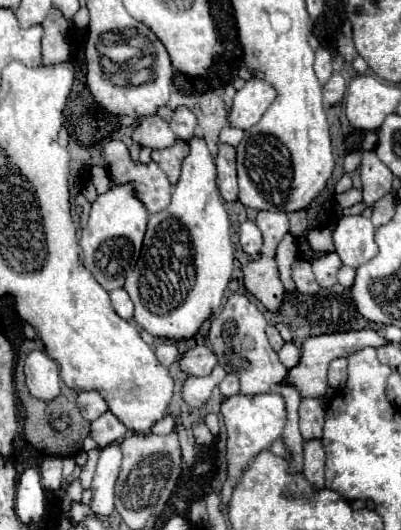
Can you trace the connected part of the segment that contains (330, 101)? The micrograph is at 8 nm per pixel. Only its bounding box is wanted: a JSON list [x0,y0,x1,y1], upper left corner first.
[323,73,345,107]

